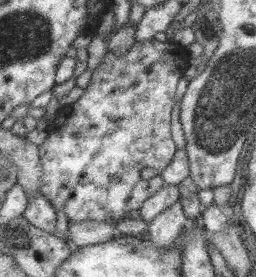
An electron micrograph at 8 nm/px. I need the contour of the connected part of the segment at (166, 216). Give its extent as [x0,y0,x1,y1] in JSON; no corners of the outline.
[149,198,188,248]

